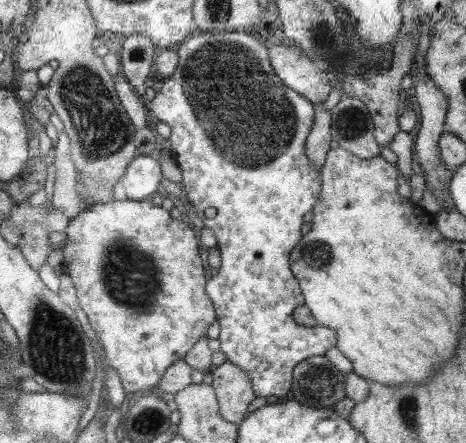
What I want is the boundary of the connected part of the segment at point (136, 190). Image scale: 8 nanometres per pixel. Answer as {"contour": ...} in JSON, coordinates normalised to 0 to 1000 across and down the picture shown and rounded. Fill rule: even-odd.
{"contour":[[[296,350],[277,368],[255,404],[268,451],[303,454],[335,440],[335,422],[345,413],[341,368],[320,350]]]}

